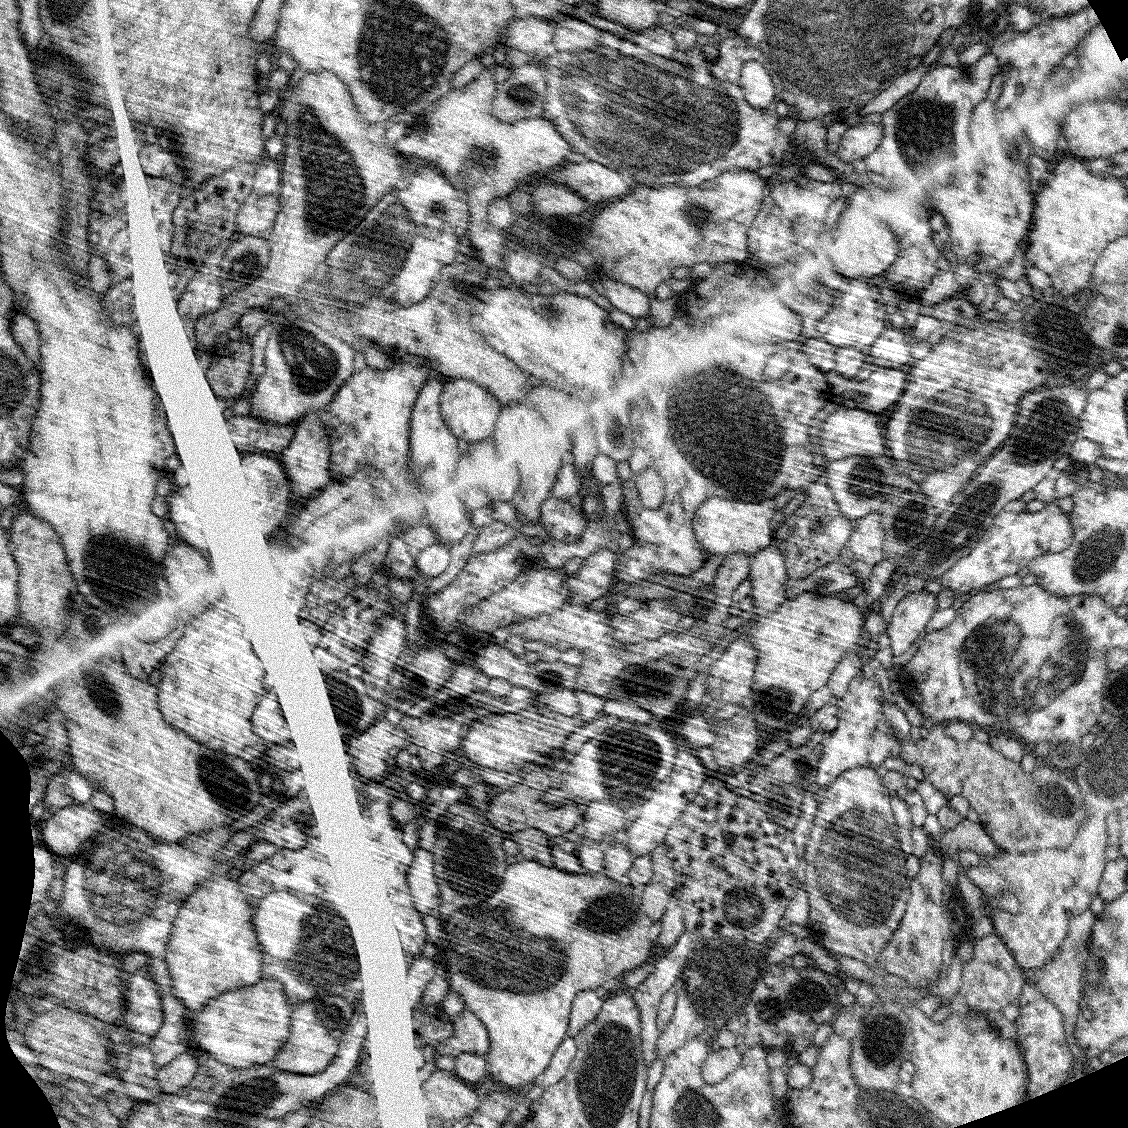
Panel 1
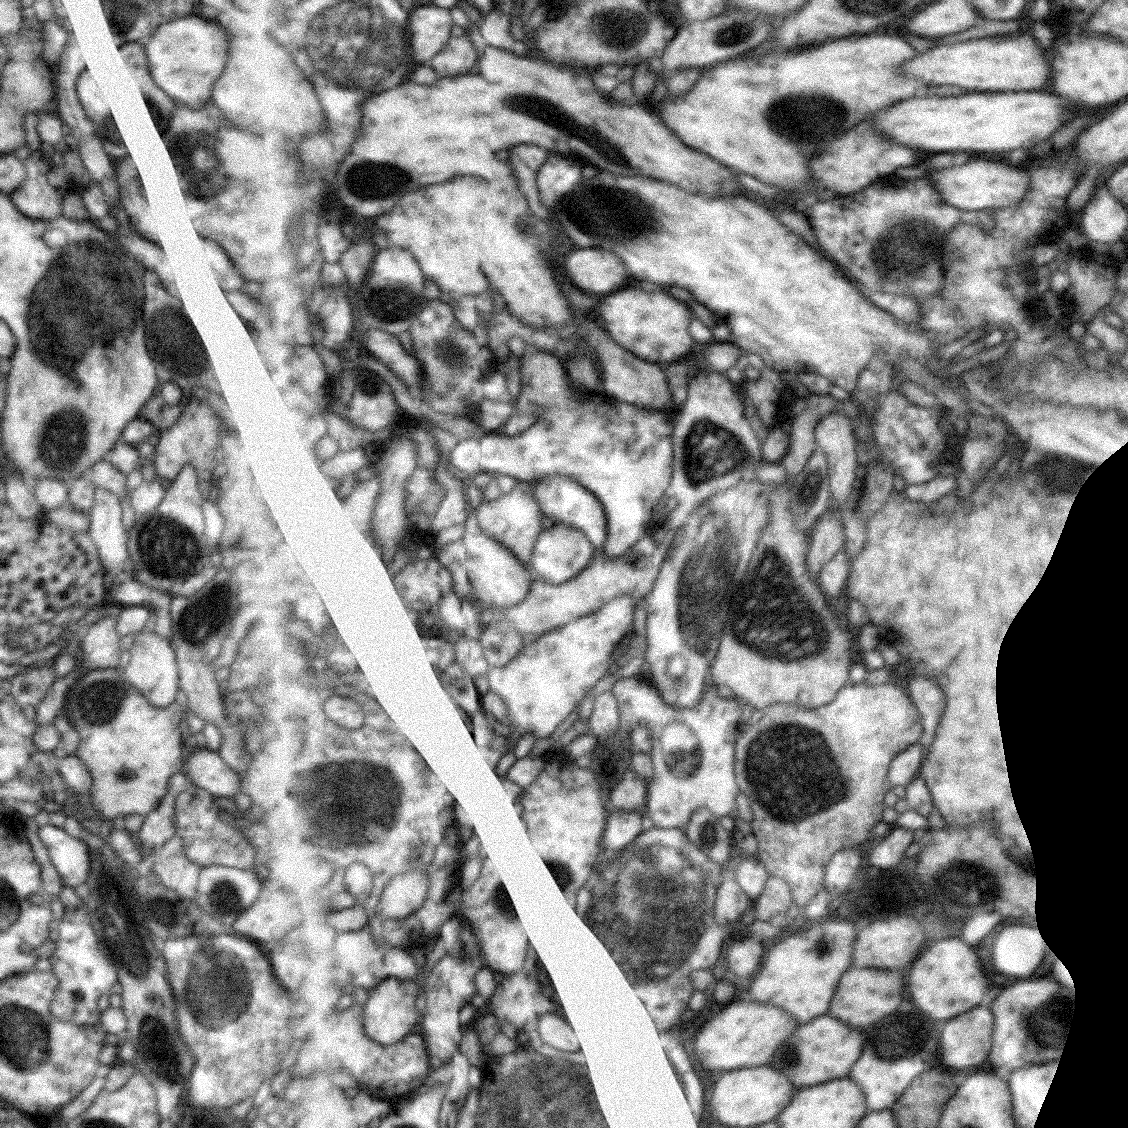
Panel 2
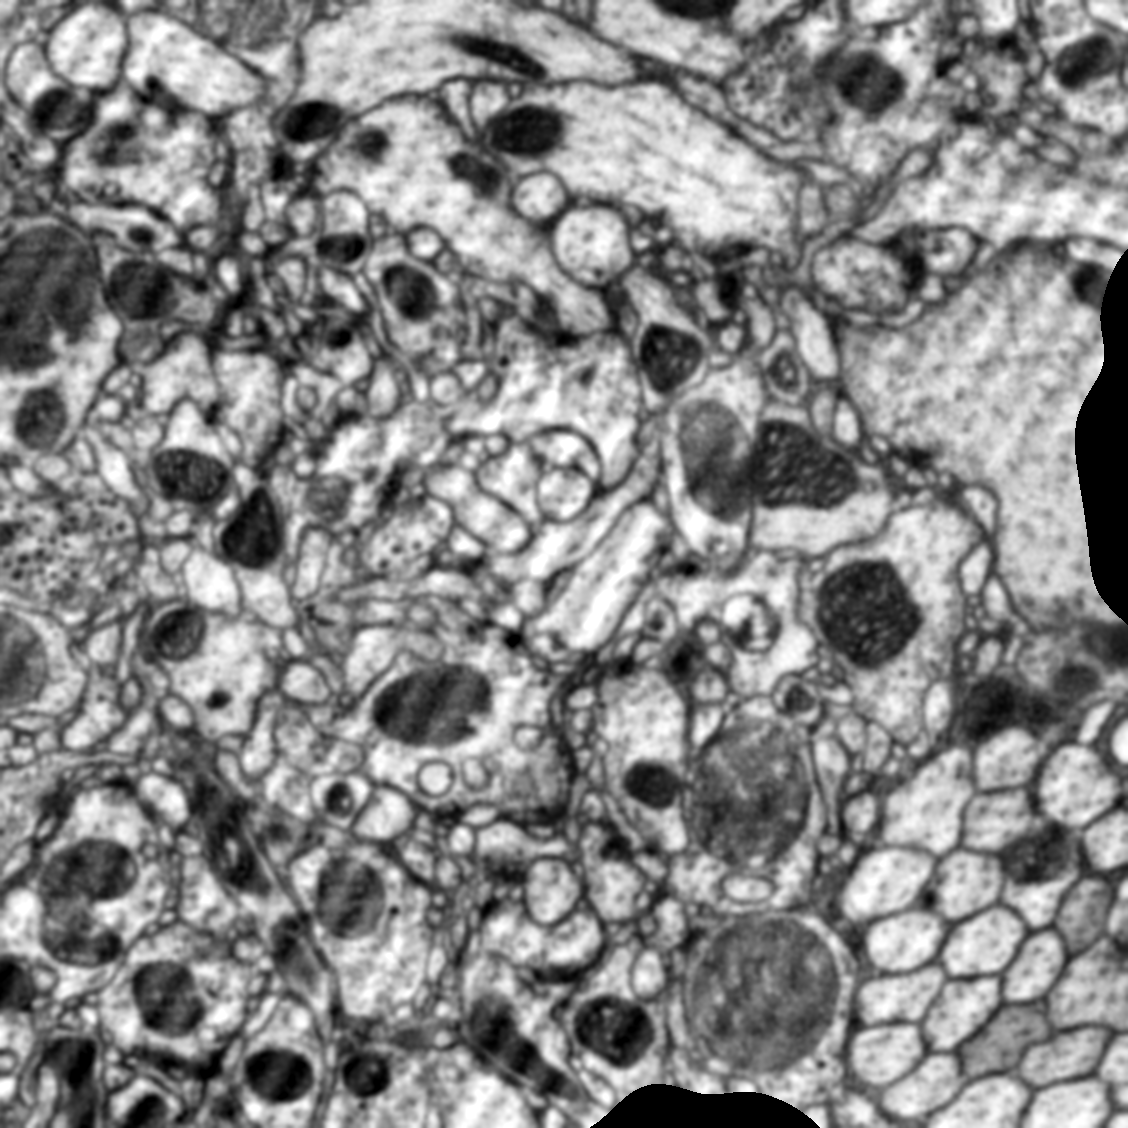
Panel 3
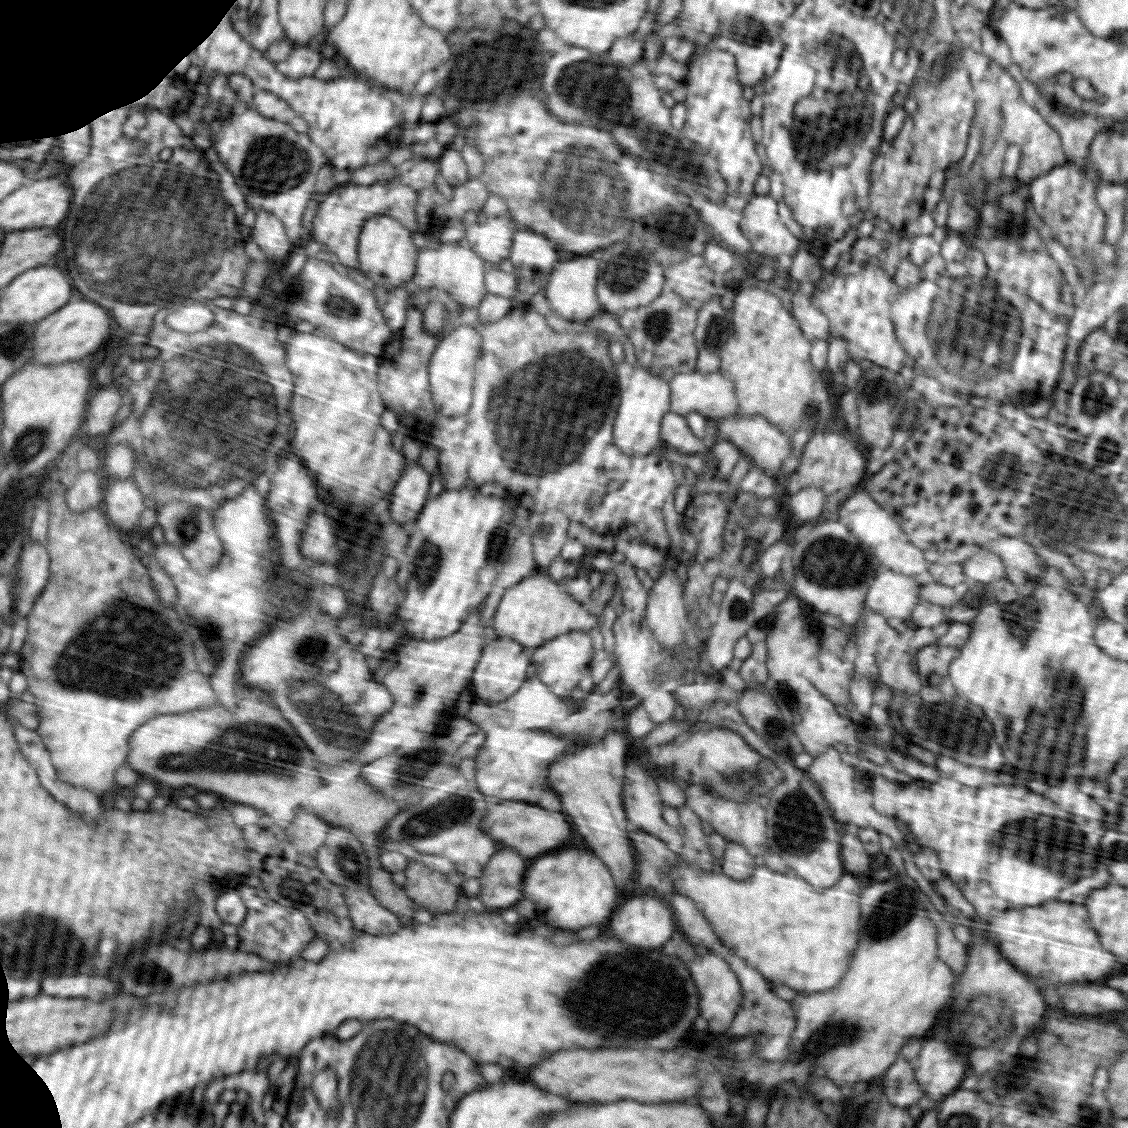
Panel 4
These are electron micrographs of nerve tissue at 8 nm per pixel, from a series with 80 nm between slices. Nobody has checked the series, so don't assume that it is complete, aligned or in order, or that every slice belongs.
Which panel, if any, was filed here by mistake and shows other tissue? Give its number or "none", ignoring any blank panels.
none

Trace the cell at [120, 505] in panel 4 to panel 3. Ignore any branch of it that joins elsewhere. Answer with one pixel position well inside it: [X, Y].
[850, 731]

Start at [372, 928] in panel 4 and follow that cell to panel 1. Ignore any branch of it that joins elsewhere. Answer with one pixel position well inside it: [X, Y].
[204, 293]

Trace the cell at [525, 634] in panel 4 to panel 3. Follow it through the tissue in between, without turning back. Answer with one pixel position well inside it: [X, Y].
[498, 527]

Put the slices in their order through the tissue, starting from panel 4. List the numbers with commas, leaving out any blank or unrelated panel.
4, 1, 2, 3

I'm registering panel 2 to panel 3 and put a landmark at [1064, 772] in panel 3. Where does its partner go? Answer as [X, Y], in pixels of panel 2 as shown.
[945, 963]

